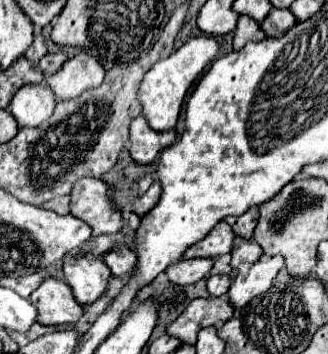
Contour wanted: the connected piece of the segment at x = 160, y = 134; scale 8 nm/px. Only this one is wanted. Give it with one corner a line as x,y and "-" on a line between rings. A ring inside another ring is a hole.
135,117
131,121
131,157
141,163
149,165
155,157
175,141
175,131
153,131
143,117

